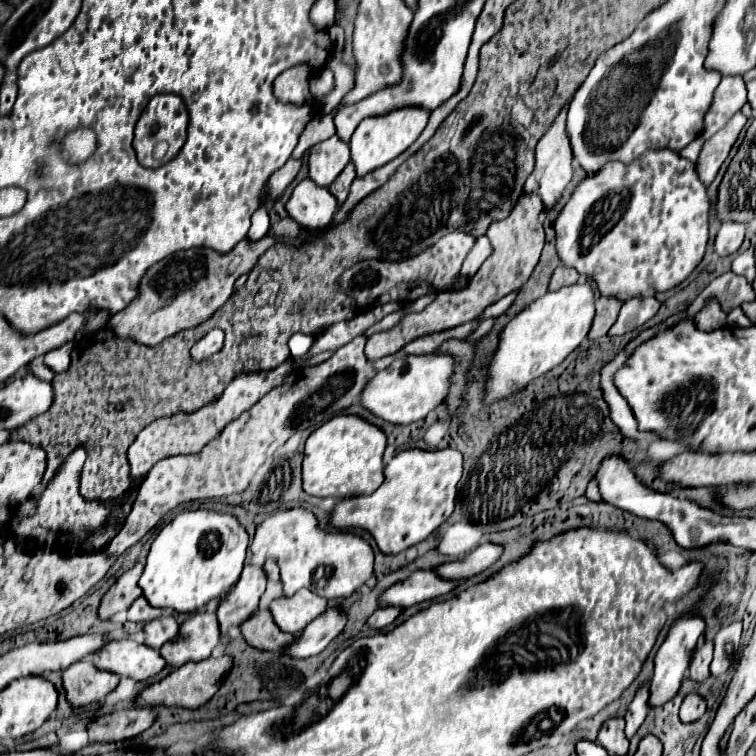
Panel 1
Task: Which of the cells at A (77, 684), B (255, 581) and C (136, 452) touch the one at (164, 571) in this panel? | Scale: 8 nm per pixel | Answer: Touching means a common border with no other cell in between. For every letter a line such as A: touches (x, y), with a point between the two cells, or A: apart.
A: apart
B: touches (237, 580)
C: apart

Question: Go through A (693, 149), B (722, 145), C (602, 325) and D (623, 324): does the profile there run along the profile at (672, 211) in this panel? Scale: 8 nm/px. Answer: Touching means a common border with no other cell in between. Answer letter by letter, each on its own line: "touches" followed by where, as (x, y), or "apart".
A: touches (686, 158)
B: touches (699, 176)
C: touches (613, 297)
D: touches (638, 298)

